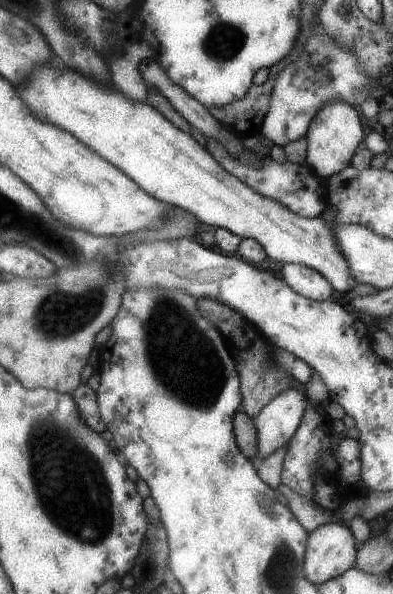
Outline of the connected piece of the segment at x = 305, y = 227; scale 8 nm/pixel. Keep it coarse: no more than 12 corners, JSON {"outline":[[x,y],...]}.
{"outline":[[78,72],[18,98],[147,195],[358,284],[320,218],[230,176],[199,138]]}

